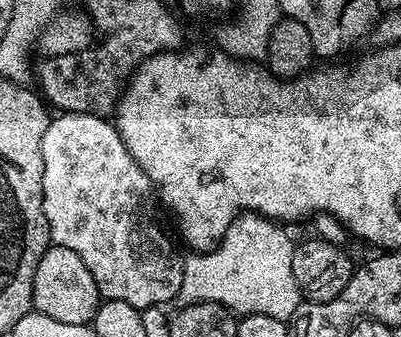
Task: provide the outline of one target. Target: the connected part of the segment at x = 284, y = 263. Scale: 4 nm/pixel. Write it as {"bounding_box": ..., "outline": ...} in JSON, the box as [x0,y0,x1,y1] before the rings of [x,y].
{"bounding_box":[176,212,304,320],"outline":[[[243,212],[235,218],[233,224],[228,228],[228,232],[222,238],[222,241],[214,247],[213,250],[205,252],[194,252],[183,261],[182,267],[184,268],[184,280],[180,280],[180,292],[176,299],[179,307],[191,306],[197,302],[215,302],[221,306],[229,308],[235,315],[245,316],[247,314],[259,314],[260,316],[276,316],[283,320],[293,319],[294,315],[298,313],[299,306],[302,305],[304,299],[302,293],[298,290],[296,284],[296,276],[292,276],[292,256],[294,255],[294,247],[296,245],[295,239],[290,239],[290,234],[285,225],[279,224],[275,219],[263,218],[260,214],[253,212]]]}

